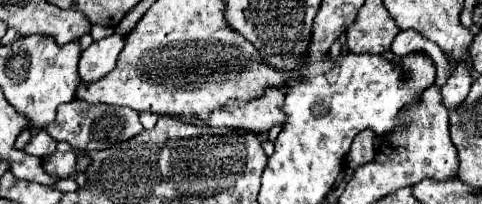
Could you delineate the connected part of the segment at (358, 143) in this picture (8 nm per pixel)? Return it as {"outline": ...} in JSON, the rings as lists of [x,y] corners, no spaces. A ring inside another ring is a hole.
{"outline":[[[364,129],[356,135],[356,139],[352,141],[350,153],[346,155],[346,161],[348,161],[350,169],[356,169],[356,167],[360,167],[368,161],[373,161],[376,155],[374,139],[376,139],[376,133],[372,129]]]}

